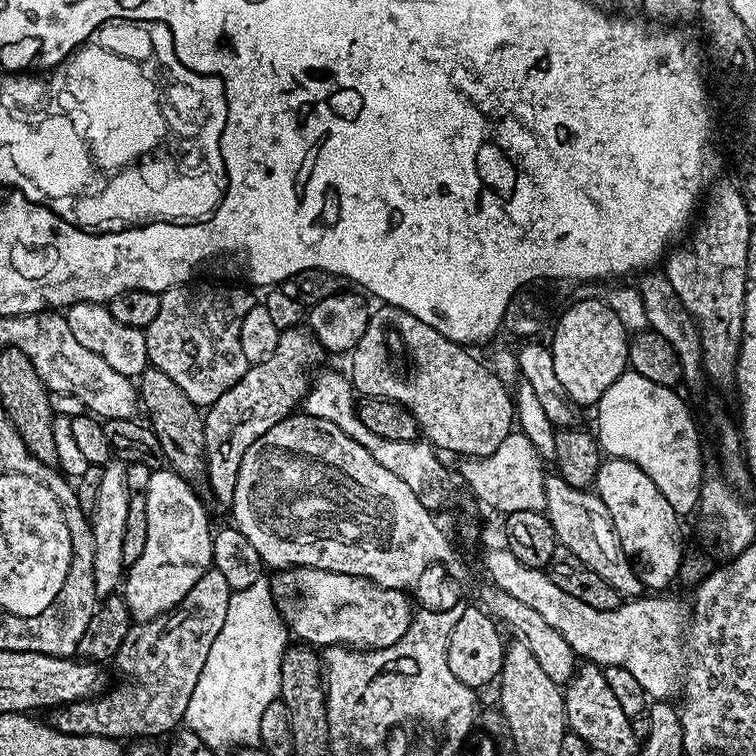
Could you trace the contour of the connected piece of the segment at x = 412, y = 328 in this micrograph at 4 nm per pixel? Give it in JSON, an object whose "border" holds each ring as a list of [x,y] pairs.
{"border":[[[380,306],[377,312],[375,309],[371,313],[368,323],[372,328],[384,328],[384,324],[395,324],[395,331],[397,328],[404,328],[404,335],[400,340],[412,355],[412,373],[409,376],[395,376],[388,369],[389,341],[380,344],[380,336],[368,336],[368,340],[360,340],[350,353],[353,389],[364,398],[381,397],[403,404],[420,424],[427,443],[435,449],[450,450],[460,458],[479,458],[494,454],[494,450],[498,450],[498,446],[502,446],[504,439],[514,431],[514,396],[509,385],[503,384],[487,363],[479,364],[468,353],[471,351],[465,345],[456,344],[450,338],[438,334],[438,330],[434,330],[434,326],[426,326],[426,322],[416,324],[417,320],[419,319],[414,318],[414,314],[391,306]]]}

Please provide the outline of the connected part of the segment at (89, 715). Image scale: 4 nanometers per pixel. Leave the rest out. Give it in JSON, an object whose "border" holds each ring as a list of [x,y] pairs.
{"border":[[[208,568],[190,586],[190,594],[178,606],[161,616],[133,623],[126,634],[126,642],[122,642],[114,664],[120,667],[122,675],[136,683],[133,688],[116,688],[101,700],[87,698],[51,709],[46,717],[48,727],[73,738],[103,738],[108,742],[161,738],[175,733],[184,724],[190,694],[194,694],[202,666],[210,658],[210,646],[216,644],[218,633],[226,623],[232,593],[226,577],[217,568]]]}

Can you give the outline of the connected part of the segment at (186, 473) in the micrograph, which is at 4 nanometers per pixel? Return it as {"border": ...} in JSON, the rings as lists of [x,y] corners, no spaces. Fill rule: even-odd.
{"border":[[[148,367],[138,378],[138,396],[142,408],[148,411],[147,423],[162,446],[171,471],[189,482],[203,481],[204,474],[204,418],[201,409],[162,370]],[[172,463],[172,464],[171,464]]]}

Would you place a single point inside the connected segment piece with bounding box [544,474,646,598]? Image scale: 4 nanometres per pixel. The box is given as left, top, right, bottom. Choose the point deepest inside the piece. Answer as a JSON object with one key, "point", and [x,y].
{"point":[583,526]}

